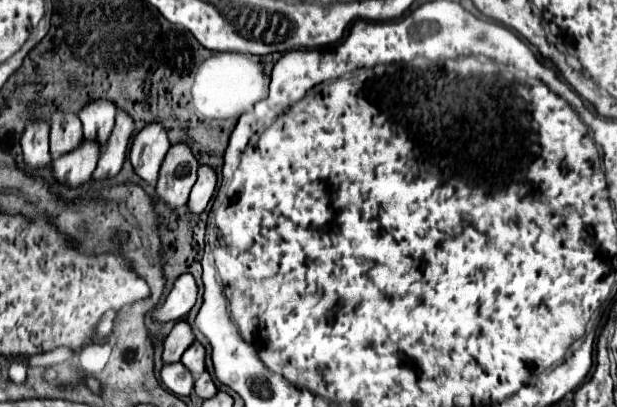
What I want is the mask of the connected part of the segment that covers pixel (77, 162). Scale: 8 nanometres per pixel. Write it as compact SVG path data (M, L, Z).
M83 139L77 151L69 151L53 161L53 173L59 181L71 187L79 187L93 175L99 155L101 147L89 139Z

